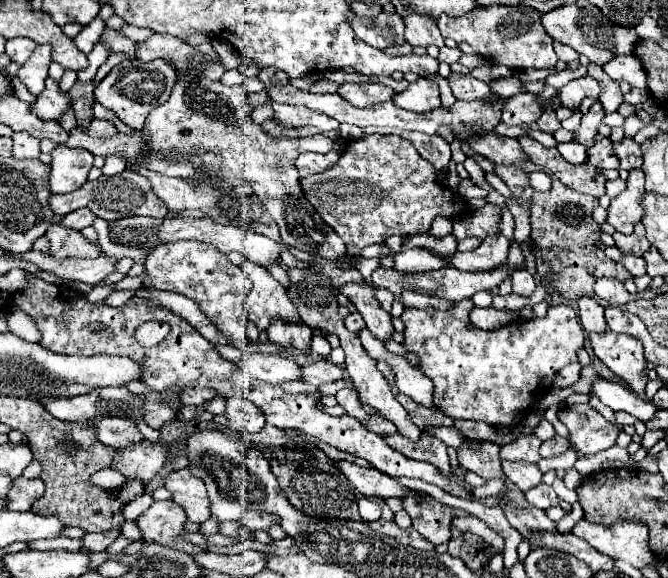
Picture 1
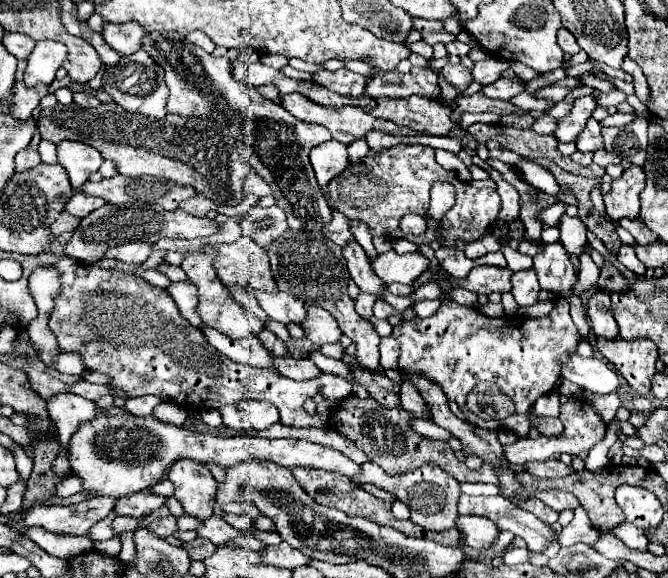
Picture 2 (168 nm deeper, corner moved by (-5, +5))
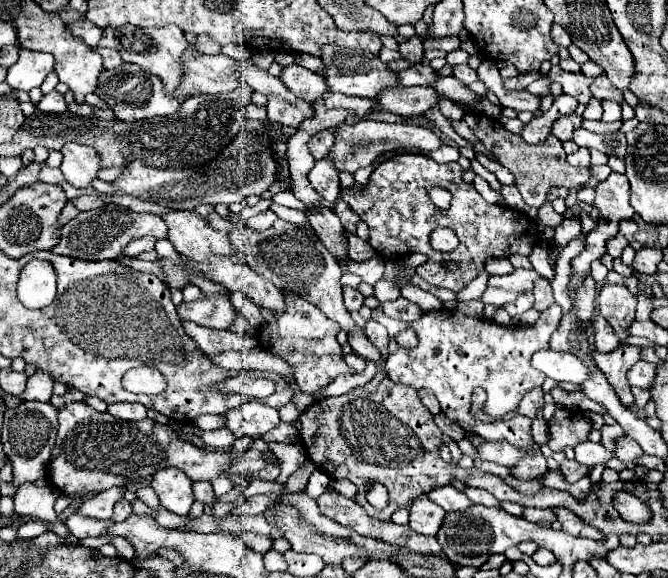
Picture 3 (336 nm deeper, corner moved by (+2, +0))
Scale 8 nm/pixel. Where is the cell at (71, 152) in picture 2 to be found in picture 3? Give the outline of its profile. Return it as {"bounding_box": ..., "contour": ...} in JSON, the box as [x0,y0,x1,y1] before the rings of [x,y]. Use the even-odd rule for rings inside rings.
{"bounding_box":[61,144,101,188],"contour":[[[65,144],[61,148],[63,162],[61,172],[65,180],[75,188],[87,188],[97,178],[97,172],[101,168],[101,156],[83,144]]]}

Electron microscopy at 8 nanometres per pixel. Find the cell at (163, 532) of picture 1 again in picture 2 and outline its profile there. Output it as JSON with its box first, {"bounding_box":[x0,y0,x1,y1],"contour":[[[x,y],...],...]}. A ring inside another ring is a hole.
{"bounding_box":[114,491,168,519],"contour":[[[140,491],[140,493],[132,493],[128,497],[120,497],[114,513],[116,515],[130,515],[130,517],[144,519],[148,513],[164,507],[166,501],[168,501],[168,497],[162,497],[162,495],[156,495],[156,493],[148,493],[148,491]]]}

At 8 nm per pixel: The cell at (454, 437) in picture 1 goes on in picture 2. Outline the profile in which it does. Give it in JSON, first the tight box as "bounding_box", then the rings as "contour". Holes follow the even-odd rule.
{"bounding_box":[400,383,432,419],"contour":[[[402,383],[400,385],[400,399],[402,399],[402,409],[404,411],[414,413],[416,417],[422,417],[422,419],[432,419],[430,409],[422,401],[420,393],[416,391],[416,387],[412,387],[412,383]]]}

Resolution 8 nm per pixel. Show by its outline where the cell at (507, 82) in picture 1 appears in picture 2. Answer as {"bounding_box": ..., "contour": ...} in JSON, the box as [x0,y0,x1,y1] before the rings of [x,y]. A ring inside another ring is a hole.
{"bounding_box":[472,57,510,85],"contour":[[[488,57],[486,61],[474,63],[472,75],[474,75],[474,81],[478,81],[480,85],[490,85],[490,83],[498,81],[508,67],[510,67],[508,61],[496,59],[496,57]]]}

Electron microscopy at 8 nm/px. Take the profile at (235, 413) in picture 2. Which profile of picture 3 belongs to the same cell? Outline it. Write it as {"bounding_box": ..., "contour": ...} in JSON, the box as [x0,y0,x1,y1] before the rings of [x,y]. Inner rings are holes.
{"bounding_box":[227,400,279,438],"contour":[[[249,400],[227,414],[227,428],[235,434],[235,438],[261,436],[275,426],[279,426],[279,412],[257,400]]]}

